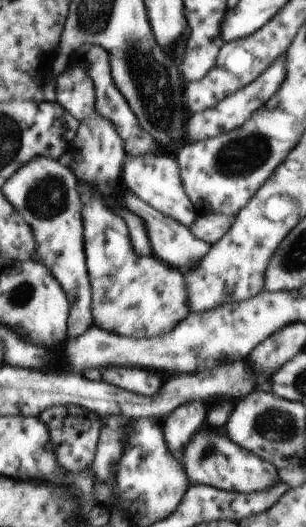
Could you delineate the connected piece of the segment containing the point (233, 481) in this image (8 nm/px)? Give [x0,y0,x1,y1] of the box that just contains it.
[182,425,280,495]

